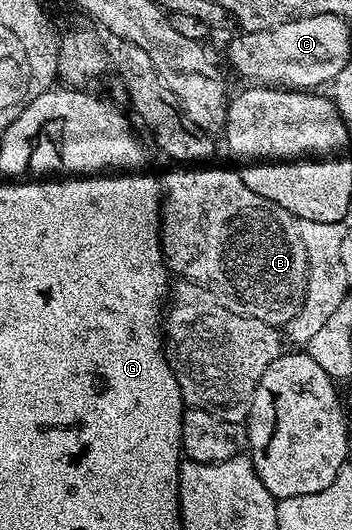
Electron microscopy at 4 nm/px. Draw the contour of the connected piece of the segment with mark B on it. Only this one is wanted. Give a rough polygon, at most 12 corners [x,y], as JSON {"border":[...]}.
{"border":[[237,169],[161,175],[162,257],[234,314],[306,299],[299,219]]}

